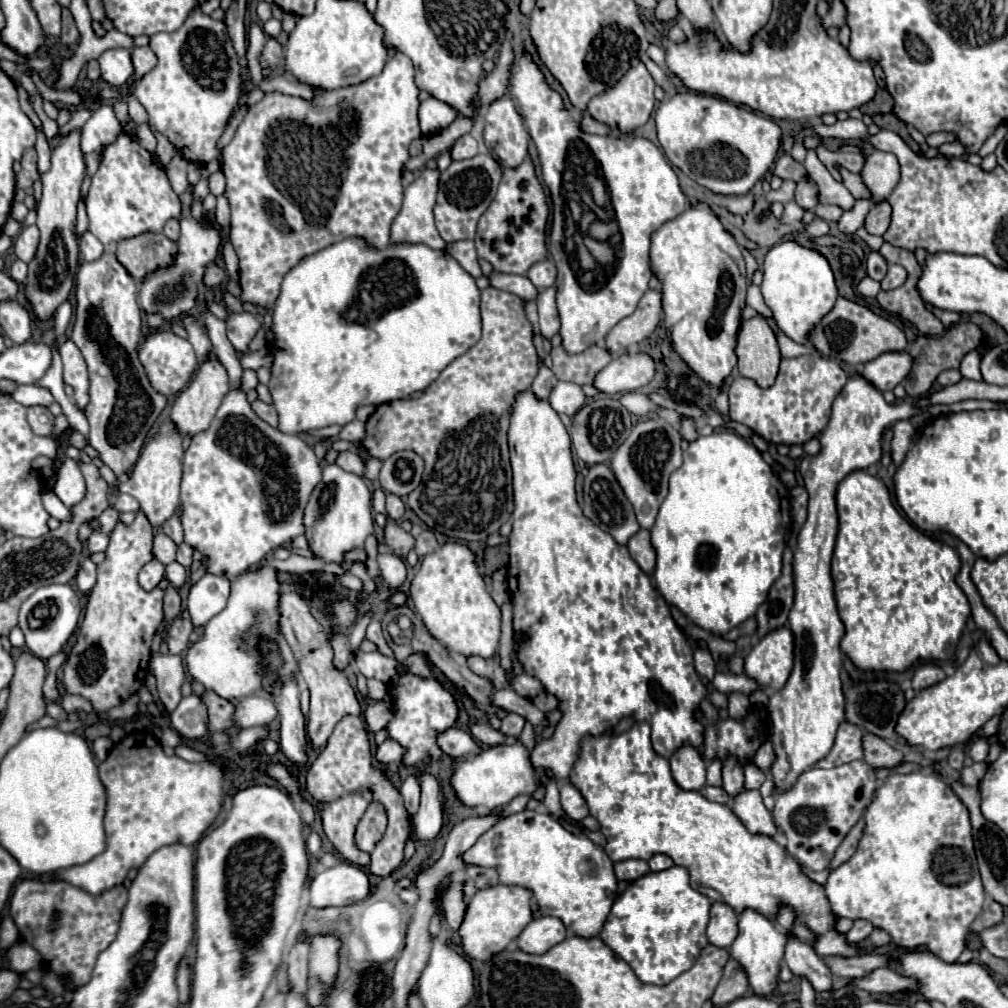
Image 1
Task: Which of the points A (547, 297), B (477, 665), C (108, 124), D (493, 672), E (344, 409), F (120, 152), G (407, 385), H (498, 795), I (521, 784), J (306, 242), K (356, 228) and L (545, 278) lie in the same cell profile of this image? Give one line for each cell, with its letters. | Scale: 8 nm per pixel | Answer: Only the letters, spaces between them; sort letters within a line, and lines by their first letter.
A
B D
C
E G
F
H I
J K
L

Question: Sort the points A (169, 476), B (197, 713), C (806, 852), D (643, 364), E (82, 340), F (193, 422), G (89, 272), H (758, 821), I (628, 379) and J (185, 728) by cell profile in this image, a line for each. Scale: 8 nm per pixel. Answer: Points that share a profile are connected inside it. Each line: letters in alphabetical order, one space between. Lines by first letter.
A
B J
C
D I
E G
F
H

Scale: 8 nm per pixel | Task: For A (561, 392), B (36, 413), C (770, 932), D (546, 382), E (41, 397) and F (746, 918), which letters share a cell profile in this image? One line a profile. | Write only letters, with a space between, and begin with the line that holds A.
A
B
C F
D
E

